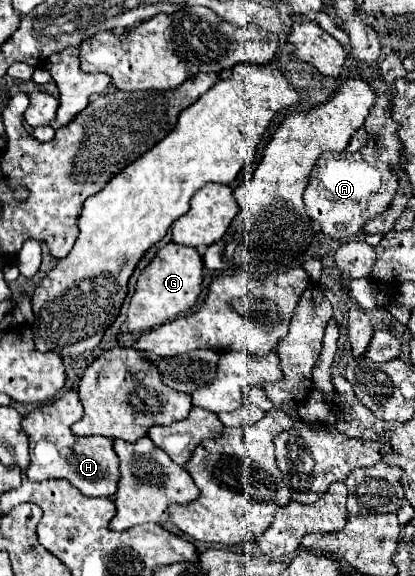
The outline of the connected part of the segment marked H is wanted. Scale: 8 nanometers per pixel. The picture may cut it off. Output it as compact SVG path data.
M68 390L62 398L38 406L24 420L22 426L26 434L32 438L32 454L28 478L34 482L50 480L50 478L66 478L86 496L114 496L120 480L120 462L114 452L112 438L76 438L70 426L82 418L82 404L78 400L76 390Z

